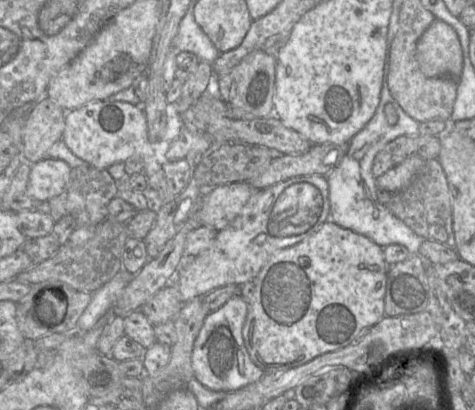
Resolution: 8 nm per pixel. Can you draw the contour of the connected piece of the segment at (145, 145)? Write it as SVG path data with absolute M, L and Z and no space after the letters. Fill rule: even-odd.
M92 101L66 112L64 123L62 141L76 157L90 167L104 170L130 158L139 160L148 186L158 193L160 204L163 204L163 199L166 198L166 178L149 142L141 105L120 101Z

